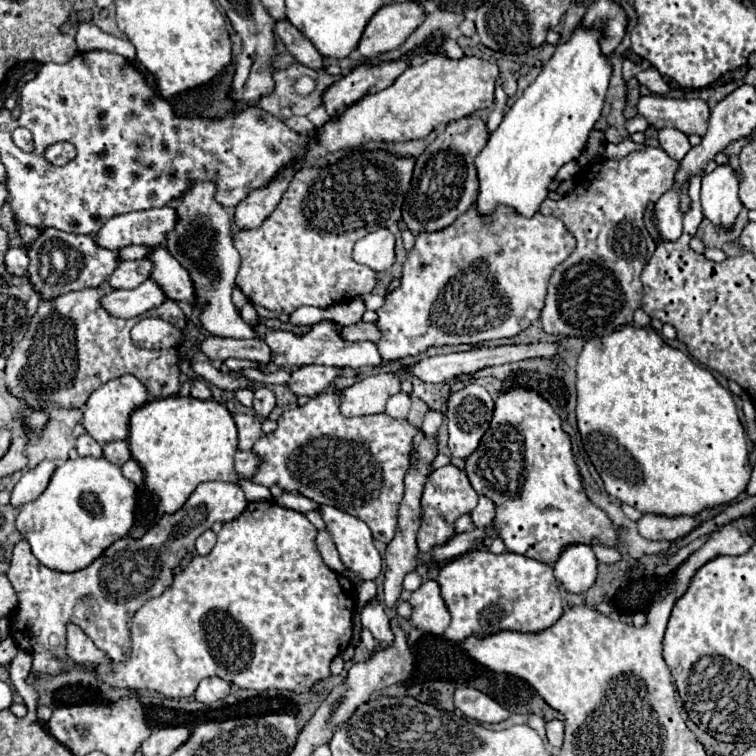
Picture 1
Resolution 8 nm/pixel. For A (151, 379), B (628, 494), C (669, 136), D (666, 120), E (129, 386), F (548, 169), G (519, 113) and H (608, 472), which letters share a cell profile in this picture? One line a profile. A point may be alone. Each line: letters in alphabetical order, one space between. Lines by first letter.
A
B H
C
D
E
F G

